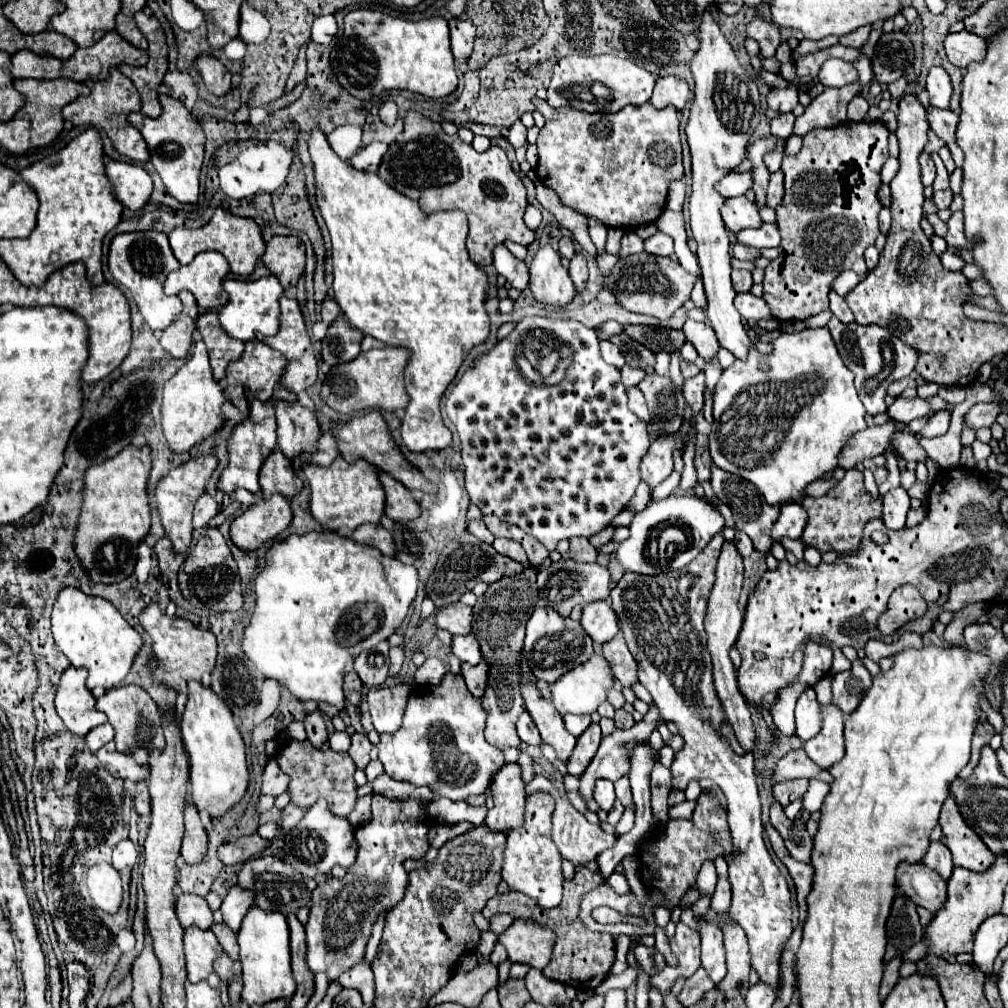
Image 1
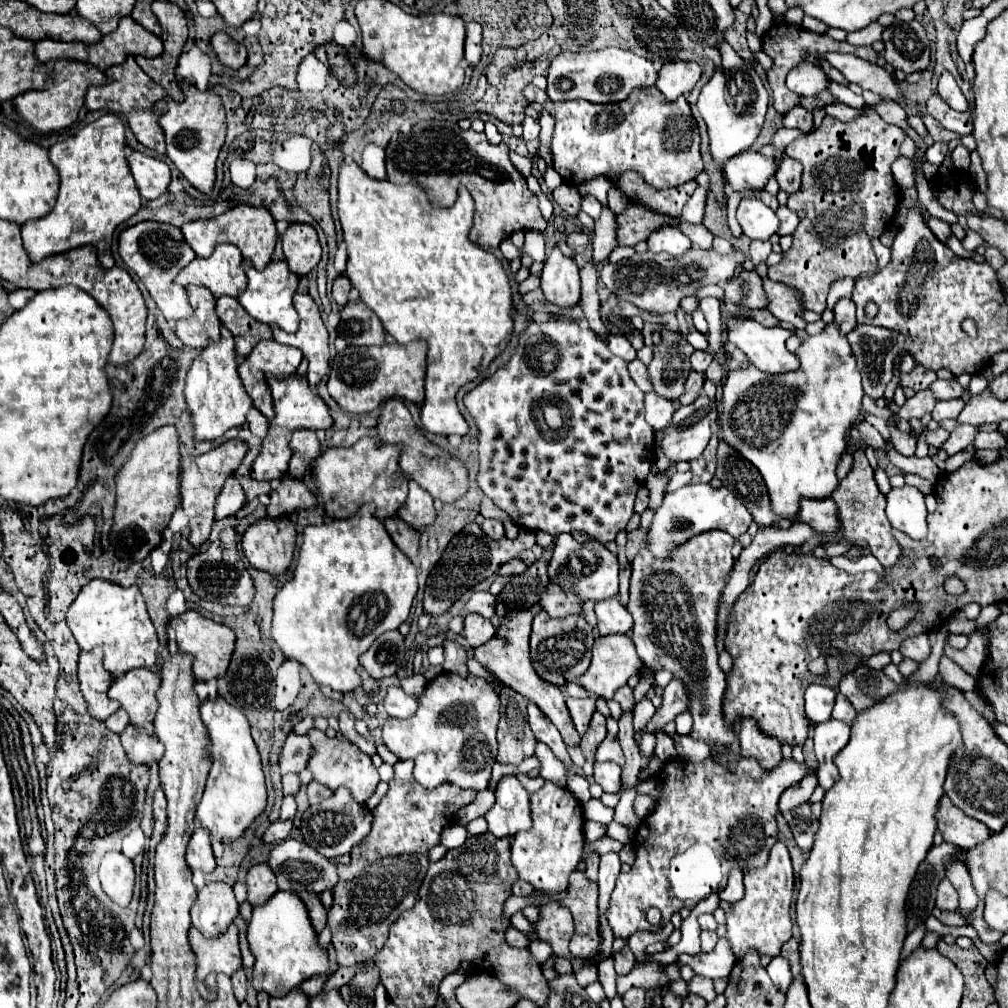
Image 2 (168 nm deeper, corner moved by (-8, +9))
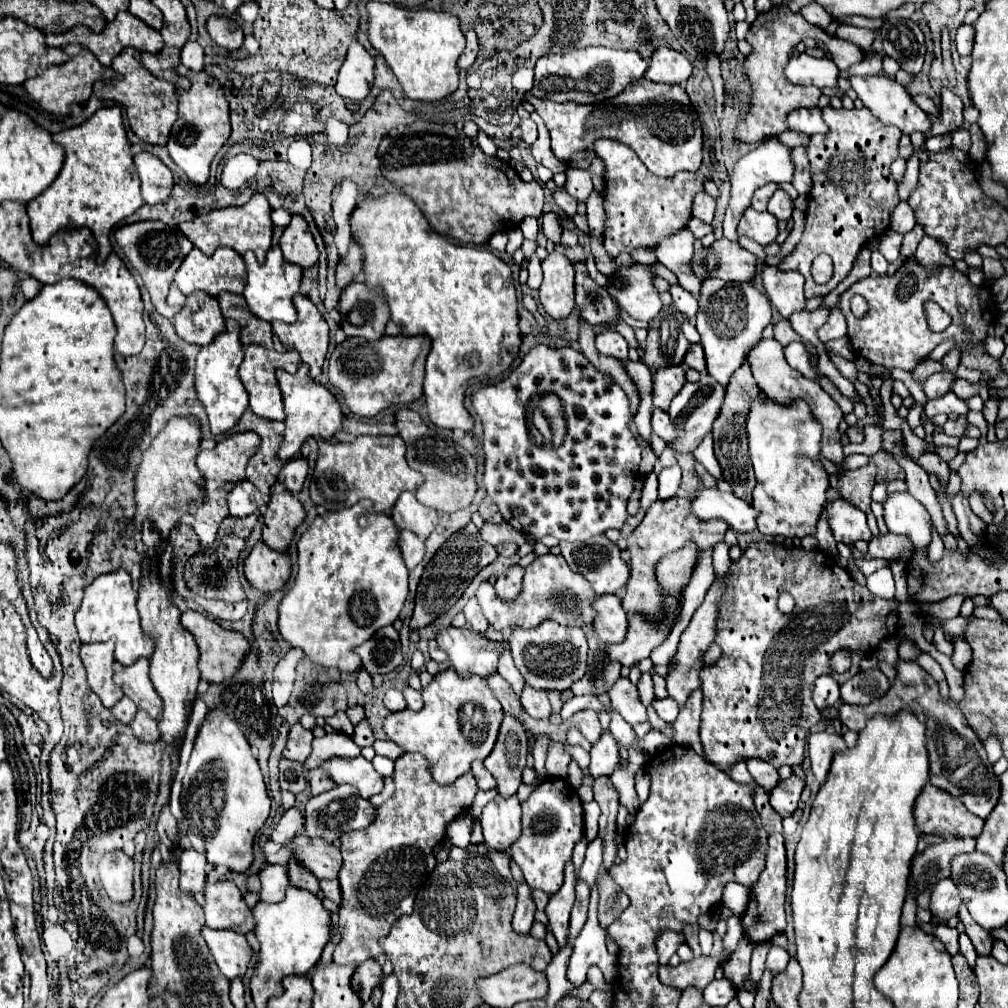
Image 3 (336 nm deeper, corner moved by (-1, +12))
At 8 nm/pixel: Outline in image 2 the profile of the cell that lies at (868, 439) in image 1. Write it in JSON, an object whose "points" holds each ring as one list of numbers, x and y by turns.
{"points":[[922,390,922,392,916,392,916,396,908,398,904,406,898,408,898,412,894,414,894,420,890,420,890,424,898,424,902,420,912,420,912,418,922,418,924,414,932,412,936,400,934,396,930,396,930,390]]}

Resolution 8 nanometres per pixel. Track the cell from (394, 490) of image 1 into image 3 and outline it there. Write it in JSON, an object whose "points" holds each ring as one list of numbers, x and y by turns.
{"points":[[407,491,407,493,401,493,399,501,393,507,393,521,399,529,413,531,417,537,427,539,437,527,439,517,435,509,427,509,425,505,419,505,415,495]]}

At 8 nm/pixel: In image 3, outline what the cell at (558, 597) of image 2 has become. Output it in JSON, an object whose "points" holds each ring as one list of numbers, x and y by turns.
{"points":[[551,553,537,557,525,569,523,589,513,601,501,601,499,595,495,593,495,587,487,581,481,583,475,597,479,599,483,615,487,617,489,625,493,625,497,631,517,629,517,627,531,629,543,623,545,619,553,619,565,627,587,629,593,625,597,615,593,609,593,601,597,595,591,589,591,585,585,581,585,577,579,577,579,573,573,573,561,555,551,555]]}

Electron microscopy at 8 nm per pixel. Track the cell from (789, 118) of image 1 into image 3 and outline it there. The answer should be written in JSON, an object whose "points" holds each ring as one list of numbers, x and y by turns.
{"points":[[811,107,811,109,795,109,787,115,787,125,793,131,803,131,809,135,815,133,827,133,827,125,821,117,821,109,819,107]]}

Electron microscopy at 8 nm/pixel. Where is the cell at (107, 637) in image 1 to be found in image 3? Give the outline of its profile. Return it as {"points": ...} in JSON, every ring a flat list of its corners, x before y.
{"points":[[125,569,101,575,85,589,79,613,75,615,75,625,83,643,115,639,115,659,121,665,133,665,141,657,151,657,155,649,155,639,141,627,137,613,137,589]]}

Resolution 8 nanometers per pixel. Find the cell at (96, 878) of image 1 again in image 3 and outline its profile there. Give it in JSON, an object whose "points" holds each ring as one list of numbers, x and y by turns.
{"points":[[111,851,99,861,101,883,115,903,129,903,133,899,133,859,123,851]]}

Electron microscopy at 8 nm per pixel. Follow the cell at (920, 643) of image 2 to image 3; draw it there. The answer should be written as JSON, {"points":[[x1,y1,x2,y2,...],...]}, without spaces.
{"points":[[921,653,919,657,917,657,917,663,939,683,939,681,943,681,945,679,945,675,943,675,943,669,939,667,939,663,929,655,929,653]]}

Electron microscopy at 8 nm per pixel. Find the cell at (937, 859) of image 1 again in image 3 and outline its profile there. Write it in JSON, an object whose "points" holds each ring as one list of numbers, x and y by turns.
{"points":[[961,905,961,911,959,911,959,919,965,923,965,933,969,935,977,955,991,955,991,945,993,945,993,937,989,931,985,929,979,929,979,925,975,925,975,921,971,919,971,915,967,913,967,907]]}

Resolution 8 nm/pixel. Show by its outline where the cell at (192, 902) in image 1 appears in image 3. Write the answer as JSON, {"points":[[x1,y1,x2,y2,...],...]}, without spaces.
{"points":[[219,881,205,887,205,925,237,933,255,931,255,919,235,883]]}

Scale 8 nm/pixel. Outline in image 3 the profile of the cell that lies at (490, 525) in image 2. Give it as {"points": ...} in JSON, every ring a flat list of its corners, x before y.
{"points":[[505,521,499,523,499,525,491,525,491,523,485,523,483,529,481,529,481,537,491,543,491,545,501,545,501,543,515,543,517,547,523,545,527,541,527,537,519,531,515,531,511,525,507,525]]}

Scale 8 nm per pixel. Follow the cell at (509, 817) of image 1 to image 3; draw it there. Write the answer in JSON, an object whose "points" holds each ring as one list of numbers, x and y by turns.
{"points":[[499,795,485,805,479,817,485,845,493,851,507,851,521,833,521,805,517,797,503,801]]}

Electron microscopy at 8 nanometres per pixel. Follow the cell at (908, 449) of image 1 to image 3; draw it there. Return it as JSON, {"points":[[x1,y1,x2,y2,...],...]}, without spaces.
{"points":[[957,417,957,421,947,421,945,423,945,433,947,435,957,435,957,437,963,437,965,435,965,429,967,429,967,417]]}

